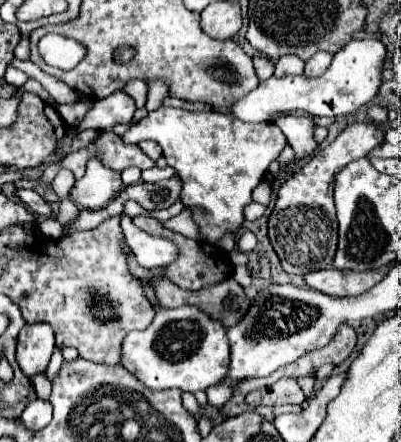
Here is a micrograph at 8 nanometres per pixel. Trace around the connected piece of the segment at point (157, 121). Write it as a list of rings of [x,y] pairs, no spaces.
[[[158,107],[156,111],[152,111],[152,113],[148,113],[144,119],[140,119],[136,125],[132,125],[132,127],[128,127],[128,131],[126,133],[122,133],[122,139],[124,139],[124,143],[134,143],[136,139],[154,139],[160,147],[162,147],[162,151],[164,151],[164,159],[166,159],[166,163],[170,165],[170,167],[174,167],[176,171],[178,171],[178,175],[180,175],[180,179],[182,179],[182,195],[180,195],[180,199],[182,199],[182,203],[184,205],[188,205],[188,207],[192,207],[194,209],[194,221],[200,225],[200,231],[202,231],[202,237],[208,241],[208,243],[216,243],[226,231],[238,231],[240,229],[240,223],[244,221],[244,213],[242,213],[242,209],[252,201],[250,199],[250,195],[252,195],[252,189],[262,181],[266,175],[266,171],[268,171],[268,165],[282,153],[282,149],[286,147],[286,137],[282,135],[282,131],[274,125],[274,123],[240,123],[240,119],[232,119],[232,115],[228,115],[228,113],[216,113],[216,111],[208,111],[208,113],[196,113],[196,111],[186,111],[186,109],[174,109],[174,107]]]

